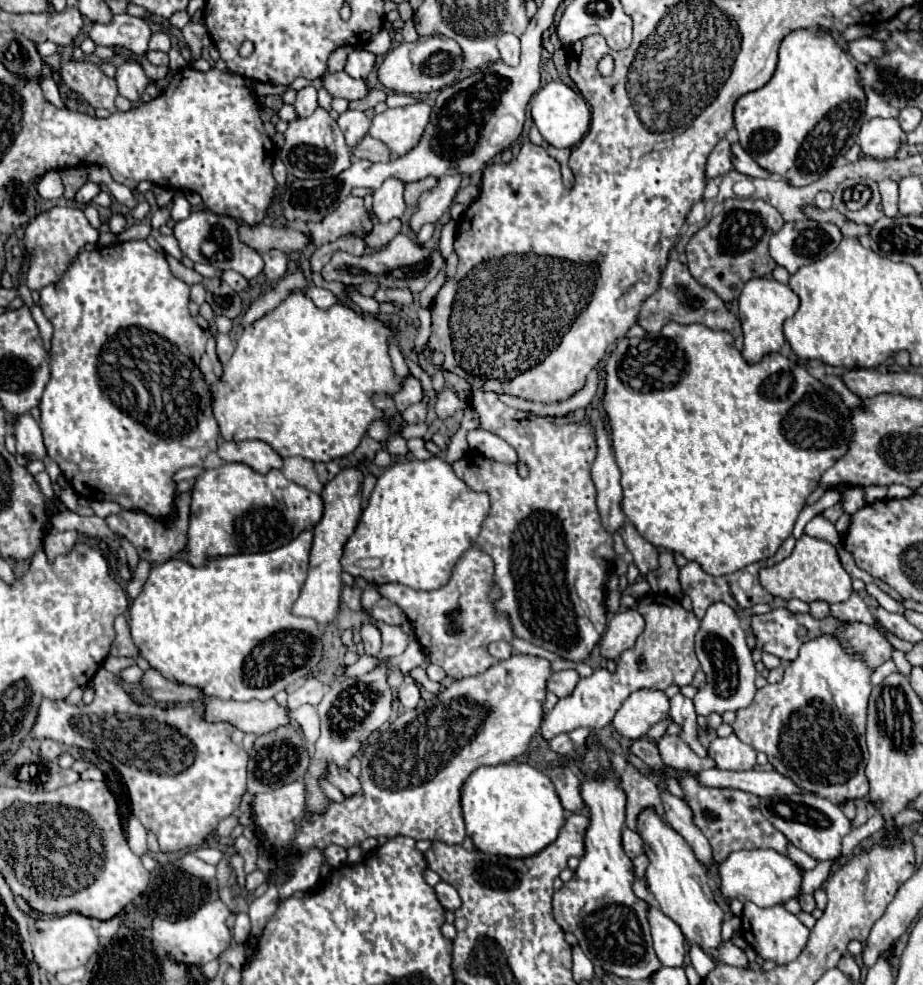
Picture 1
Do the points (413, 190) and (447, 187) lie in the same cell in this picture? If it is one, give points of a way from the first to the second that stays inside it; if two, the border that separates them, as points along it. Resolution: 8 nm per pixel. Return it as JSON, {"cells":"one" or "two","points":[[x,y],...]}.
{"cells":"two","points":[[415,206],[417,204],[418,198],[424,192],[427,192],[428,190],[431,190],[432,188],[435,188],[437,186],[437,179]]}

